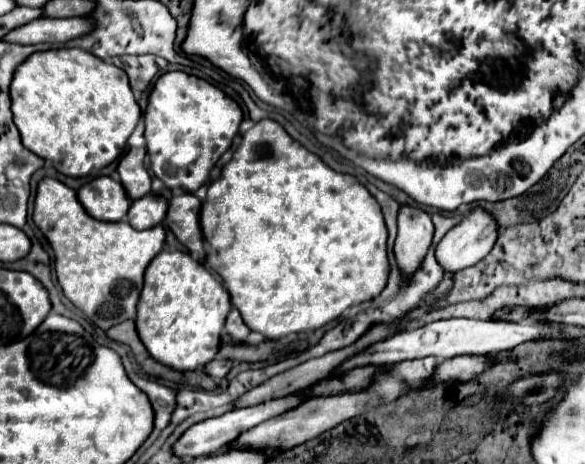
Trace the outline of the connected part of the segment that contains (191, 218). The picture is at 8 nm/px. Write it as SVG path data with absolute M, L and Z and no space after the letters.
M182 193L172 197L170 209L166 215L166 225L176 235L176 239L188 249L188 253L198 253L204 261L204 235L200 229L200 209L202 201L192 193Z

